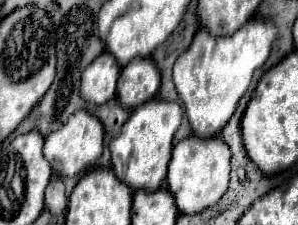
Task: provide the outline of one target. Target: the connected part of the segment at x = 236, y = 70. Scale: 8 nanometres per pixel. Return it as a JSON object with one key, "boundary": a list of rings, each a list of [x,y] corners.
{"boundary":[[[251,17],[237,33],[231,37],[213,37],[205,27],[201,27],[189,49],[183,51],[173,67],[173,79],[177,93],[185,105],[185,115],[197,137],[215,137],[225,127],[233,115],[239,99],[247,91],[255,69],[259,69],[277,39],[277,29],[271,19]]]}

